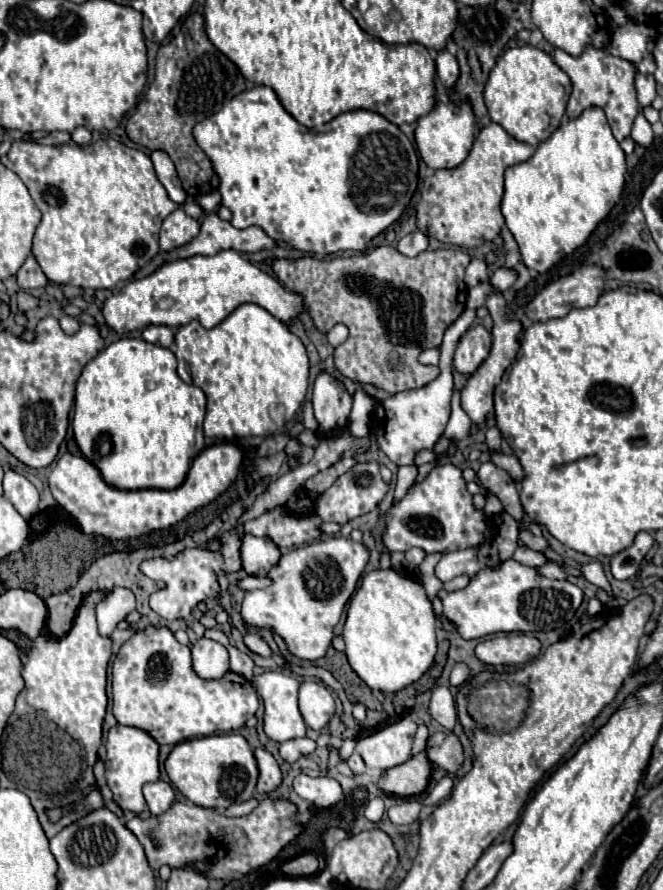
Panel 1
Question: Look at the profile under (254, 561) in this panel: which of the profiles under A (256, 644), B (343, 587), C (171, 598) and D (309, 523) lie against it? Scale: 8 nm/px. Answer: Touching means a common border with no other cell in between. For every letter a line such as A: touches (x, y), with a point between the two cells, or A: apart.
A: apart
B: touches (275, 564)
C: touches (239, 553)
D: touches (263, 536)

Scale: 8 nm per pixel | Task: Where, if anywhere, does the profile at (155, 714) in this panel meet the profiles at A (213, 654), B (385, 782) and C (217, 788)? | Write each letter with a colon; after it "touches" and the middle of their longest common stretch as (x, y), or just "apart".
A: touches (197, 674)
B: apart
C: touches (206, 735)

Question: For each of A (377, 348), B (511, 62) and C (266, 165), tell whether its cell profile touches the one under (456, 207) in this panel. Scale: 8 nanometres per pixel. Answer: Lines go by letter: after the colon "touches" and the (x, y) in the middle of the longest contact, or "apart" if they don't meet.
A: touches (456, 247)
B: touches (512, 135)
C: touches (418, 187)

